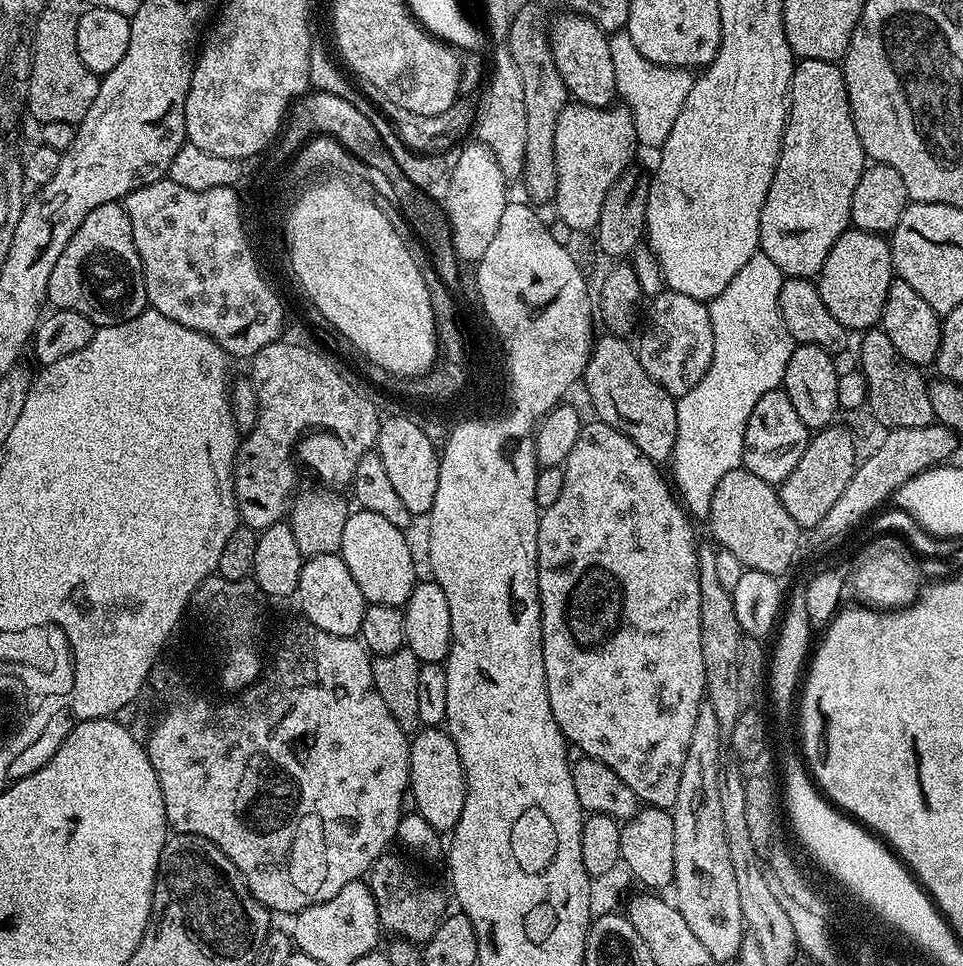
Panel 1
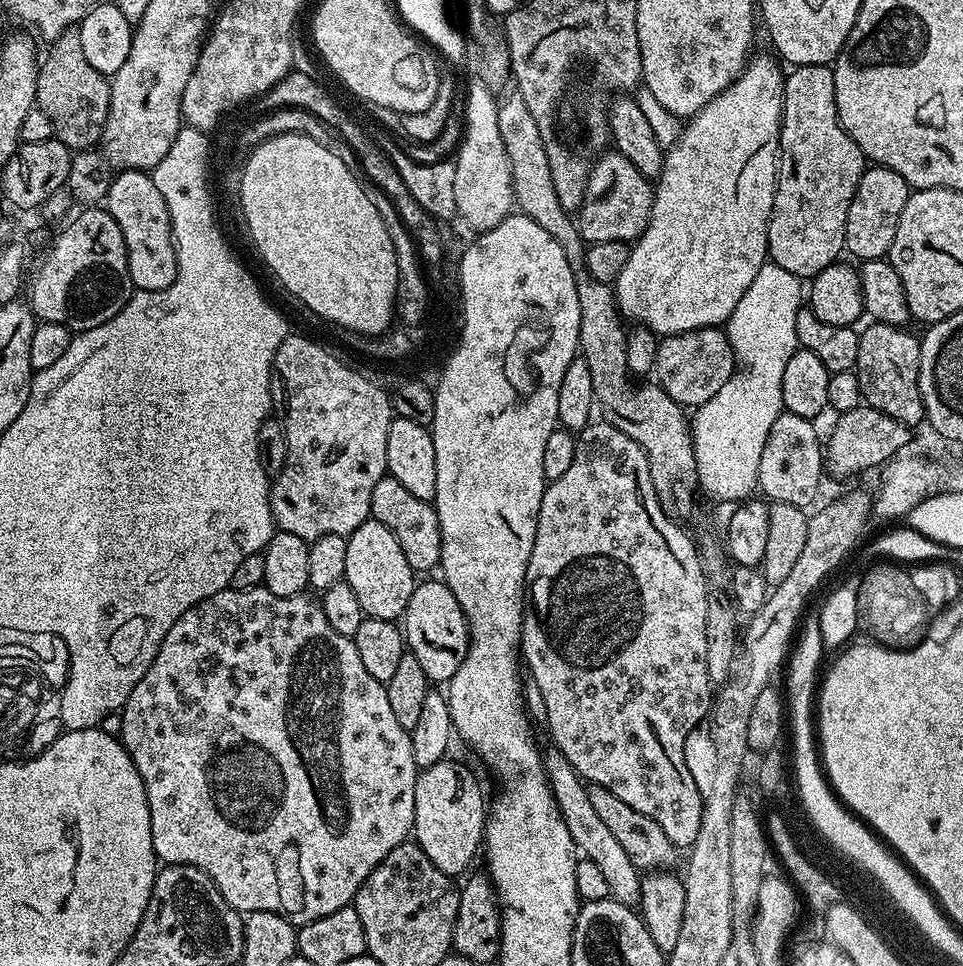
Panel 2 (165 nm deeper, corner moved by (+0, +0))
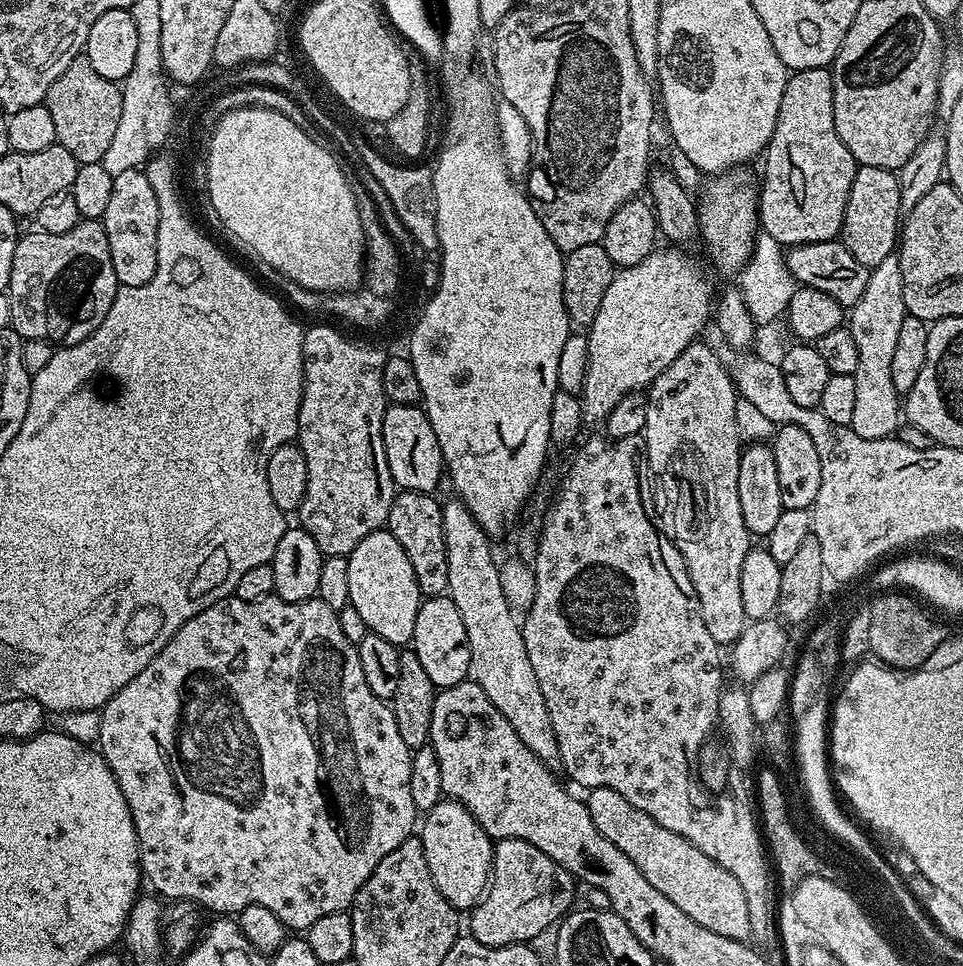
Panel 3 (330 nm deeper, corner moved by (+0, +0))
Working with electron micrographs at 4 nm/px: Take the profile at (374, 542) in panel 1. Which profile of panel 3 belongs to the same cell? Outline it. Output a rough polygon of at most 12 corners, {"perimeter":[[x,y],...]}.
{"perimeter":[[398,538],[349,554],[350,598],[369,632],[411,645],[421,594]]}

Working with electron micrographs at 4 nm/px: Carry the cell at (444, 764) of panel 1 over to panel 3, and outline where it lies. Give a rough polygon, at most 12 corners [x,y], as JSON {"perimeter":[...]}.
{"perimeter":[[447,798],[419,825],[430,878],[457,910],[492,875],[492,837]]}

